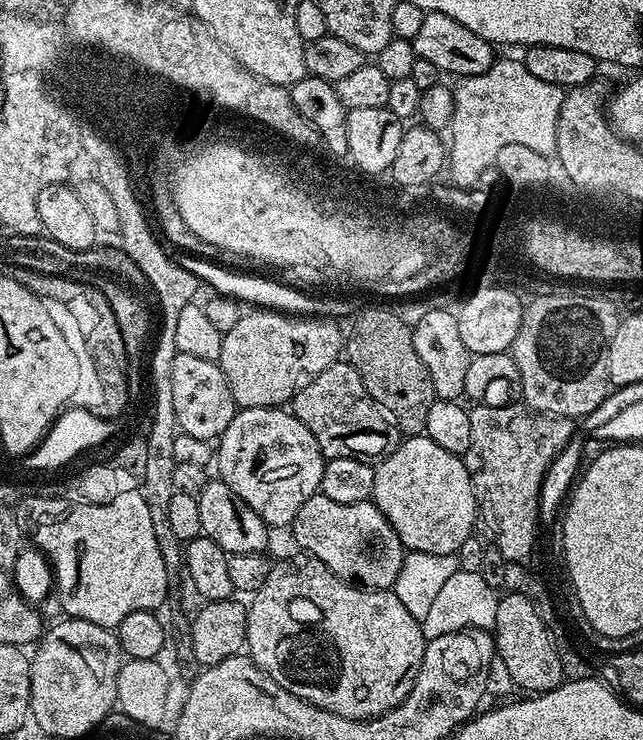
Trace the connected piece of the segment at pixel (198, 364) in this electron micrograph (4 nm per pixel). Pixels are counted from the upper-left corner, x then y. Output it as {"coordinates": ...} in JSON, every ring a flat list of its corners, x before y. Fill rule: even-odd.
{"coordinates":[[176,352,172,357,170,398,174,398,177,429,209,442,219,441,220,435,224,433,226,426,230,426,238,411,226,382,226,374,219,363,181,352]]}

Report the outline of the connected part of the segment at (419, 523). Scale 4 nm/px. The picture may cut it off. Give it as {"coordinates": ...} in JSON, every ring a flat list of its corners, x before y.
{"coordinates":[[427,434,401,439,375,465,371,499,394,526,408,552,459,553,462,542,478,524,476,492,463,459,442,450]]}

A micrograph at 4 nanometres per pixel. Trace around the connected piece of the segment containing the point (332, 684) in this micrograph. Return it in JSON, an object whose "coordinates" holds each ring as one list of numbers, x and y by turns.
{"coordinates":[[307,554,299,555,288,556,285,560,280,561,277,559,272,565,270,574,266,574,266,582,262,582,262,586,251,597,252,602,250,601,247,605,247,655,251,656,253,662,266,674,270,674,270,678,274,678,274,682,278,682,278,686,282,686,282,690,290,690,290,694,294,694,322,710,330,710,330,714,342,714,342,718,351,720,370,720,374,716,383,716,384,713,389,712,391,708,398,707,407,698,414,686,414,678,418,678,418,670,422,666,426,643,421,621,416,620,414,614,410,614,410,610,406,610,406,606,402,606,395,591,373,590,357,586,355,583,335,576,326,565,318,562,318,558]]}

